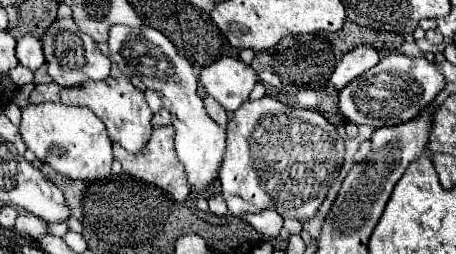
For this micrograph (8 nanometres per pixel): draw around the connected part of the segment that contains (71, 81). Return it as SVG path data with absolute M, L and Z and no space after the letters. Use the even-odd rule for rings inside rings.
M56 19L42 35L42 49L48 65L50 77L64 87L74 87L80 85L88 79L92 81L102 81L110 75L110 59L100 53L96 43L82 33L72 19Z

